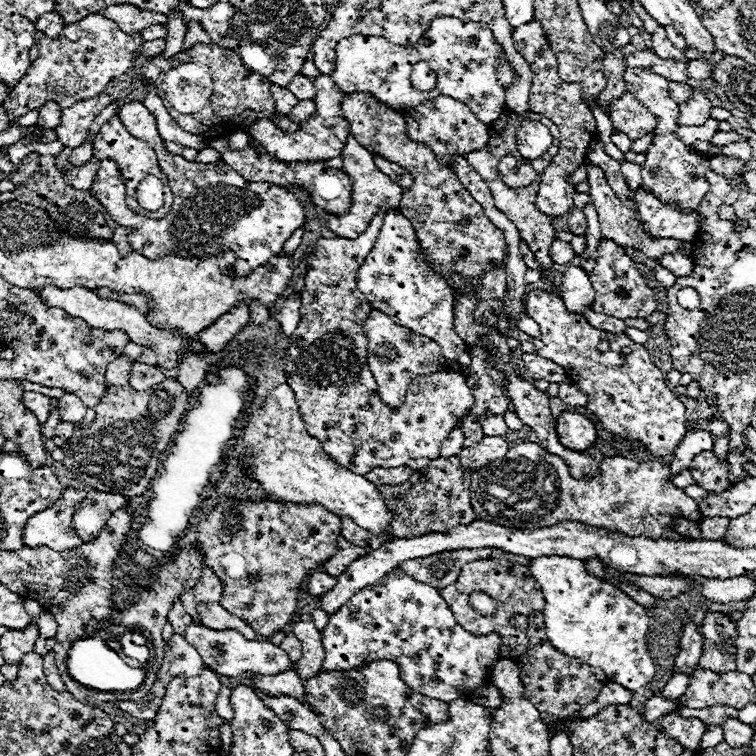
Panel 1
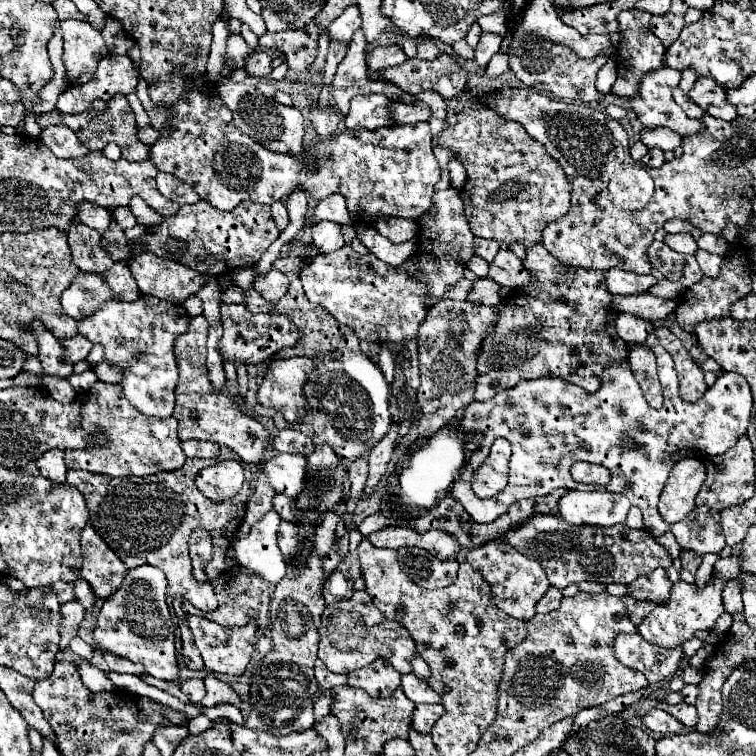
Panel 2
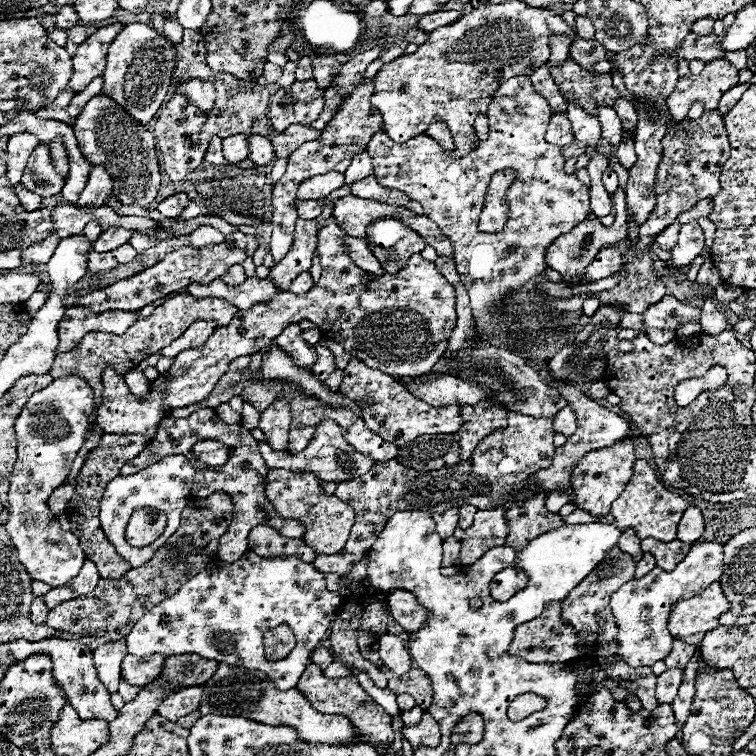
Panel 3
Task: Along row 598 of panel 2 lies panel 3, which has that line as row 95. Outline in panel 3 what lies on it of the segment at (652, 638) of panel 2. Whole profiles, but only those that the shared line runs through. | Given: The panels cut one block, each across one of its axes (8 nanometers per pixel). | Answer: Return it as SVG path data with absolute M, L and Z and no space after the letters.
M716 58L694 76L686 74L678 78L676 90L666 98L666 106L674 122L682 122L694 102L702 102L704 110L716 110L722 94L738 84L738 70L726 60Z

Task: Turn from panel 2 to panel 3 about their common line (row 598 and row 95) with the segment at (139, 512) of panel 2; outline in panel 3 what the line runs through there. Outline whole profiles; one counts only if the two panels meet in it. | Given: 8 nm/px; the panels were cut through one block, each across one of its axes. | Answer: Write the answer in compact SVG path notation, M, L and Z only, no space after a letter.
M190 80L186 84L176 84L174 92L178 94L186 94L190 98L190 102L202 110L206 108L212 108L214 106L214 100L216 100L216 90L210 82L204 82L204 80Z

